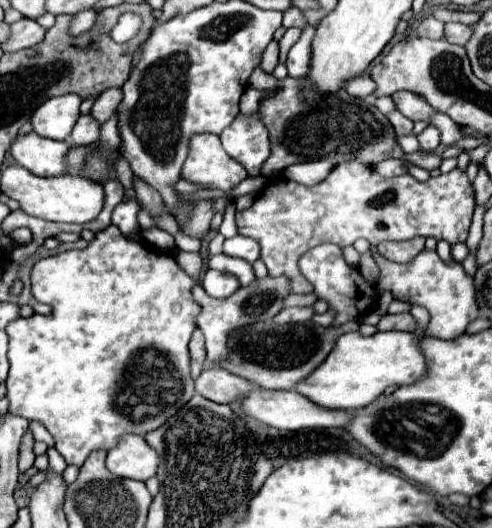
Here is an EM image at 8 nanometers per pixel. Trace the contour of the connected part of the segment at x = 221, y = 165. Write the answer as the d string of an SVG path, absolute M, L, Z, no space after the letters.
M212 133L192 135L188 159L186 159L184 167L182 167L182 179L190 181L190 183L196 183L196 185L204 185L206 189L222 191L222 195L218 199L212 199L214 213L224 213L226 211L226 205L232 201L230 195L228 195L230 189L234 189L246 177L248 177L246 169L242 169L242 165L238 165L234 159L228 157L228 153L220 145L220 137L218 135L212 135Z

